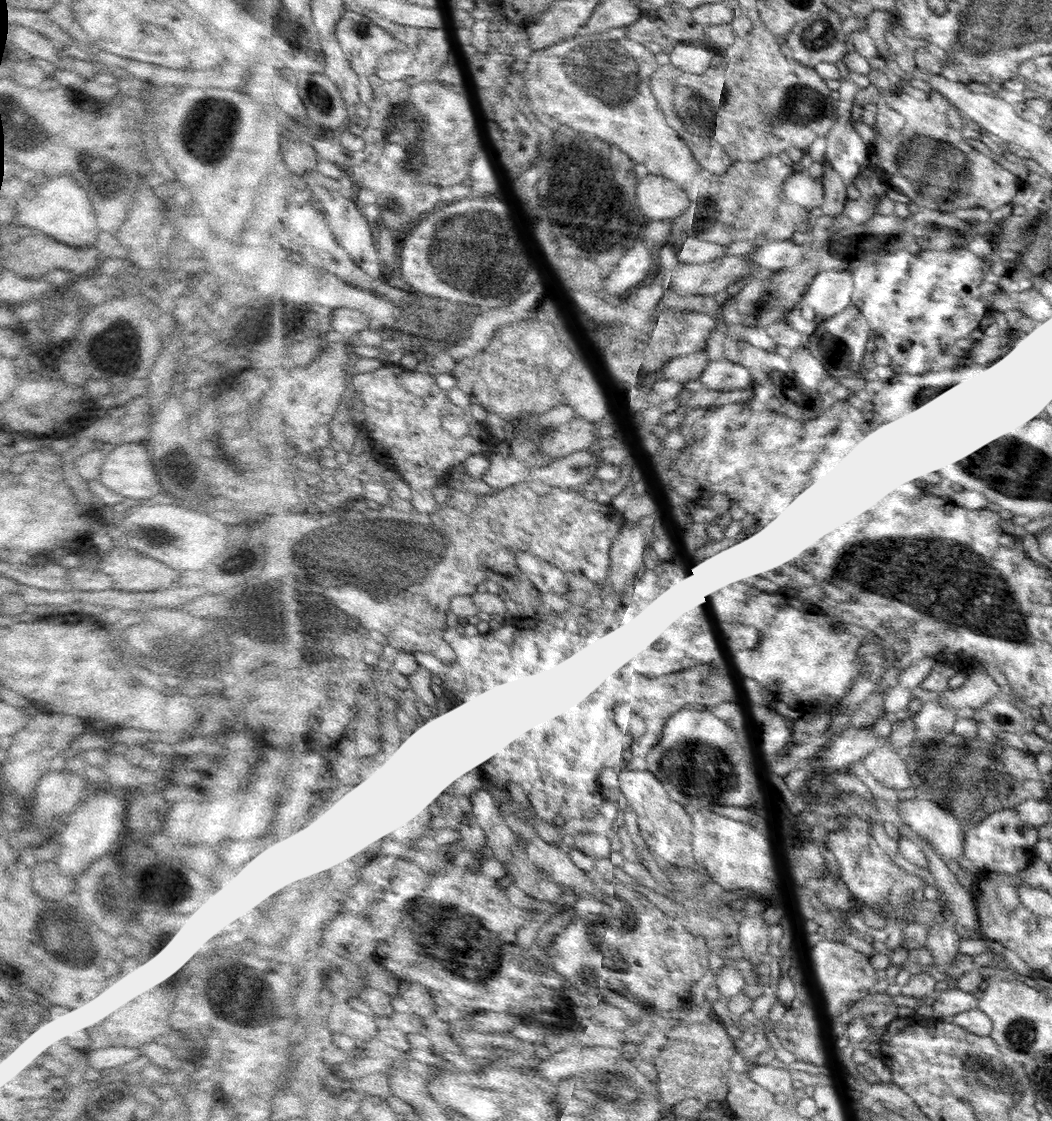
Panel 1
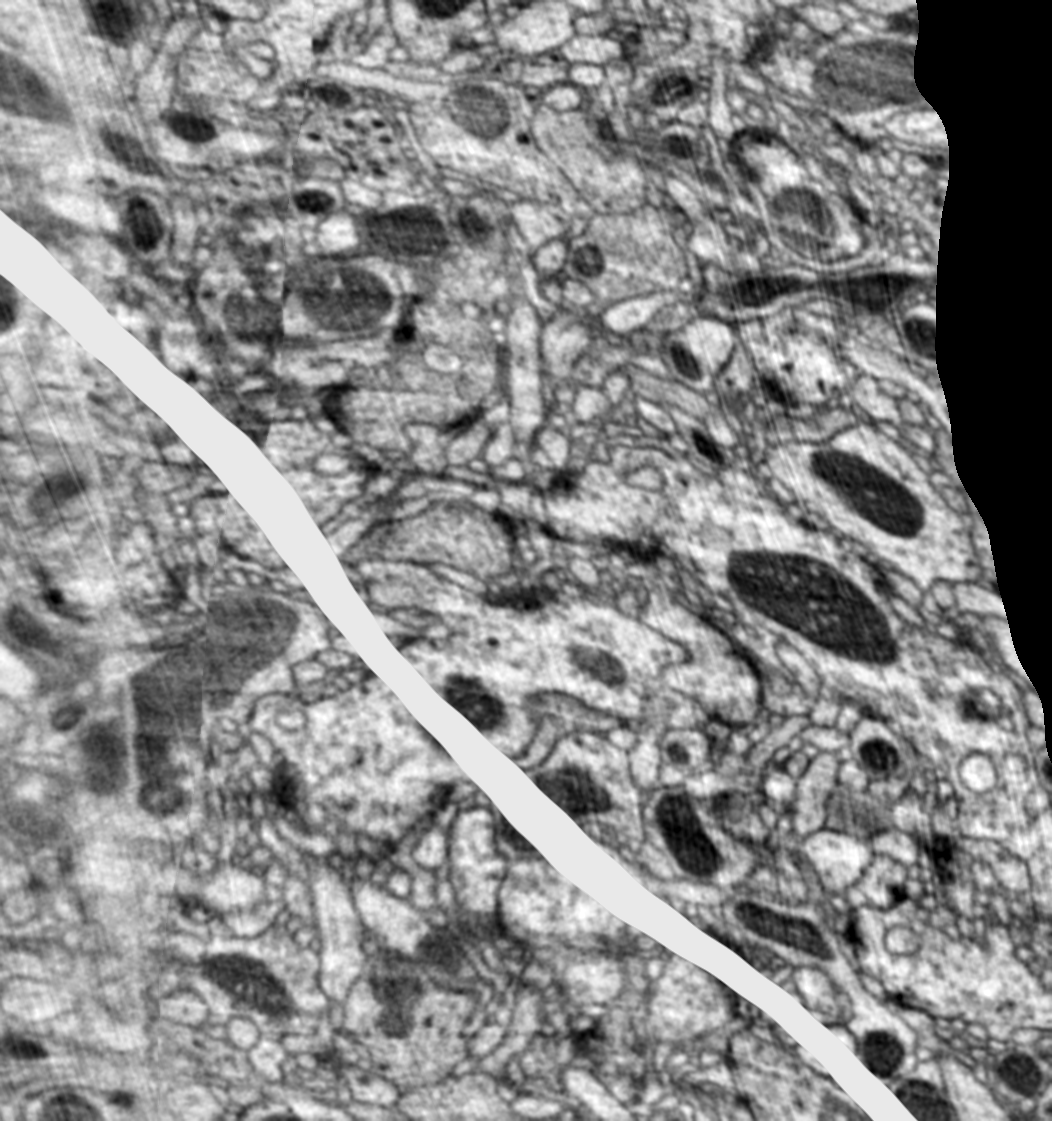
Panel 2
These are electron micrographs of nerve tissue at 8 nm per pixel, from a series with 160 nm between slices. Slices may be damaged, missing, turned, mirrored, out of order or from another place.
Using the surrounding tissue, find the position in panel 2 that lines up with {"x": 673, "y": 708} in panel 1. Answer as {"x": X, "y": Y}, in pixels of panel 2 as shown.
{"x": 568, "y": 725}

